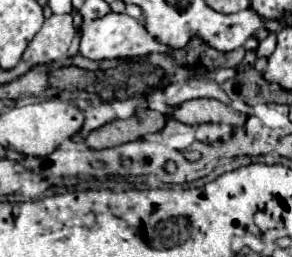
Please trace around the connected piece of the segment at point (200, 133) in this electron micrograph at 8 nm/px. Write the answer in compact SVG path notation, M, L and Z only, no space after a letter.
M220 124L196 126L196 138L202 140L202 142L218 142L220 140Z

